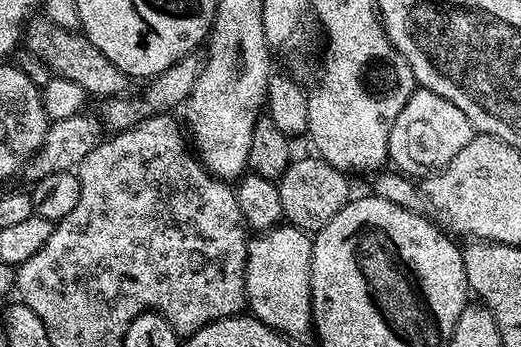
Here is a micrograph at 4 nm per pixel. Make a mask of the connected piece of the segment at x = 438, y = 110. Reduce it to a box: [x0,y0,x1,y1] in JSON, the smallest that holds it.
[389,89,475,177]

